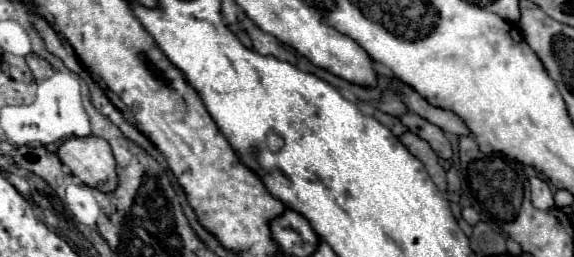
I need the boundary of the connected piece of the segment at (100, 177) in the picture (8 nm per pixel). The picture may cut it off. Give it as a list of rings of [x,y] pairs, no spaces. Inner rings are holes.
[[[69,138],[59,146],[57,156],[83,184],[101,192],[115,190],[115,158],[111,154],[111,146],[103,138]]]

